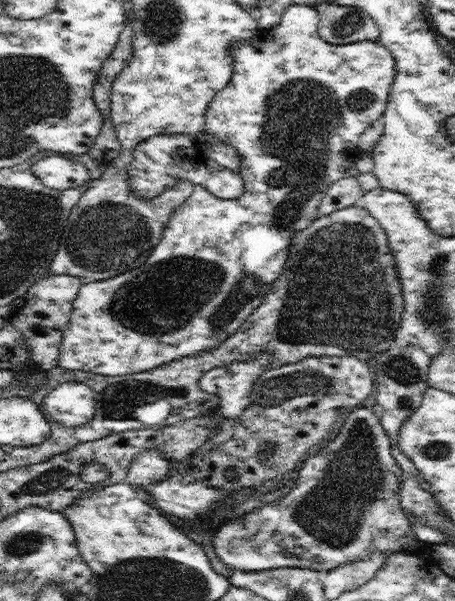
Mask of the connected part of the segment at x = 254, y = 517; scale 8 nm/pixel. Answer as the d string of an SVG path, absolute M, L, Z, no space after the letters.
M373 403L361 405L349 417L345 417L339 425L335 435L331 437L327 447L315 457L303 459L301 467L297 469L299 477L293 489L279 501L259 507L257 511L249 511L241 517L235 517L217 527L213 535L213 551L219 561L231 571L269 571L279 567L289 569L307 569L319 575L331 573L335 567L351 561L361 561L373 553L373 549L385 553L405 553L429 559L433 553L433 545L419 543L417 535L413 533L407 515L399 507L399 485L403 471L397 467L395 457L391 453L389 437L385 435L383 425L379 423L379 411Z

